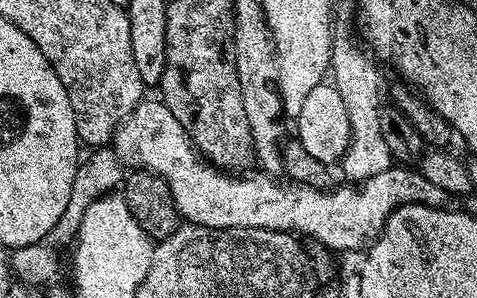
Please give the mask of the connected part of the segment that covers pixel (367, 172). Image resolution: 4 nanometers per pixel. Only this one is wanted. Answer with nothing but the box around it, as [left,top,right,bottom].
[330,34,393,185]

